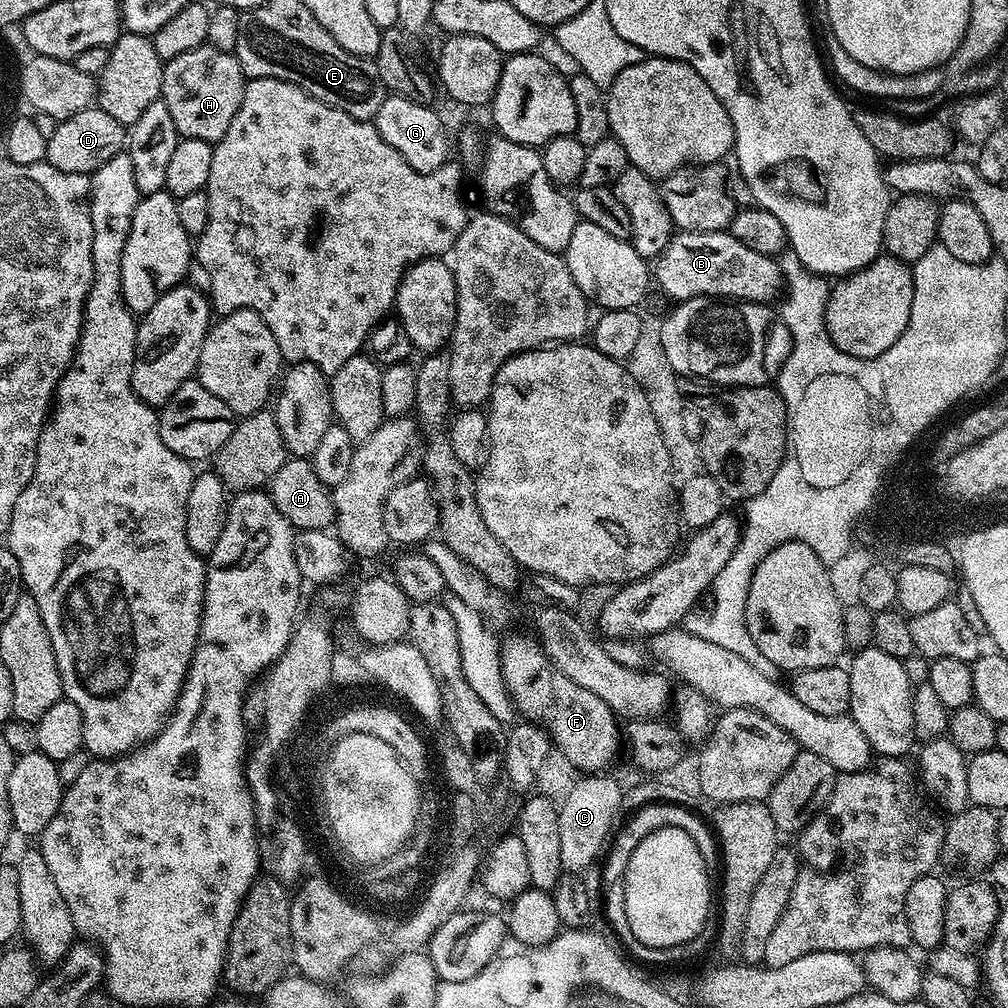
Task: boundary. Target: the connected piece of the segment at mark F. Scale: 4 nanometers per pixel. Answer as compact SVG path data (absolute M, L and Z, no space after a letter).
M508 636L500 640L500 669L504 679L504 688L512 695L517 710L524 715L521 717L528 722L539 722L559 755L567 758L577 770L584 774L600 774L611 769L608 767L615 762L616 755L619 752L621 755L622 752L622 728L621 725L616 725L618 723L616 713L606 706L606 702L602 702L602 698L598 698L598 694L578 686L573 680L566 678L566 674L552 667L552 663L548 661L548 655L530 636L529 638Z

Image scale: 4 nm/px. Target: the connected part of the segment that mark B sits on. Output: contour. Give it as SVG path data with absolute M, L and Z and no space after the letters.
M677 231L654 261L654 284L672 302L695 296L718 296L762 304L772 302L772 299L775 301L781 295L784 275L780 273L780 265L773 257L758 254L758 250L750 250L750 246L742 246L742 242L738 242L731 231Z

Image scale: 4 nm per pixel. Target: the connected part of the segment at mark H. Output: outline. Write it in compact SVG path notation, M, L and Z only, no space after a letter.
M205 42L165 63L160 95L166 102L166 110L170 110L170 118L174 118L179 136L215 145L226 130L230 130L230 122L234 122L234 114L238 114L238 106L242 106L245 83L246 77L236 55Z

